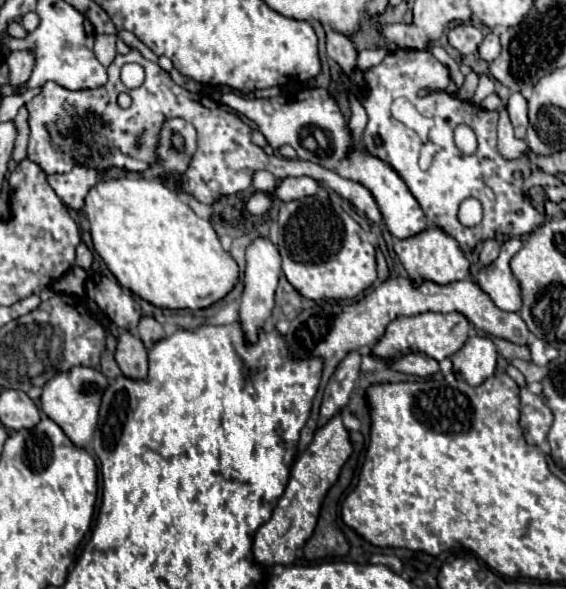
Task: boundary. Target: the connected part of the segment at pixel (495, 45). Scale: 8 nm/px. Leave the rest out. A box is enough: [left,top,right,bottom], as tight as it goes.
[479,33,501,63]

